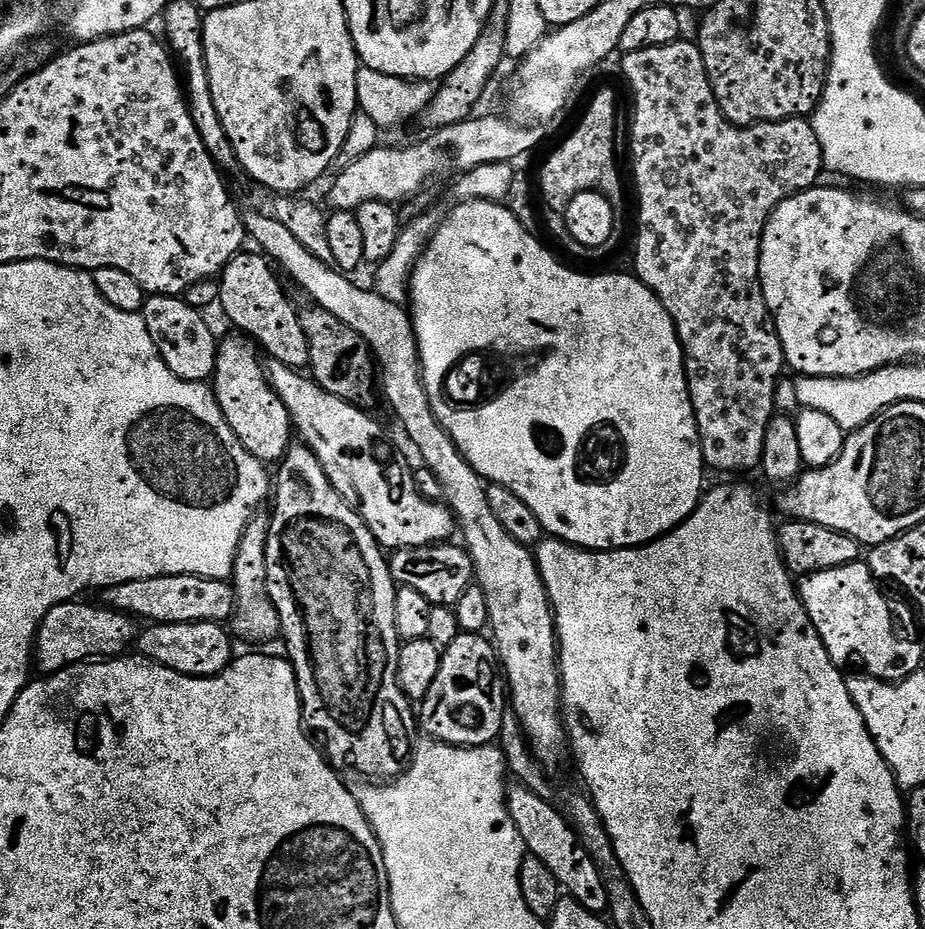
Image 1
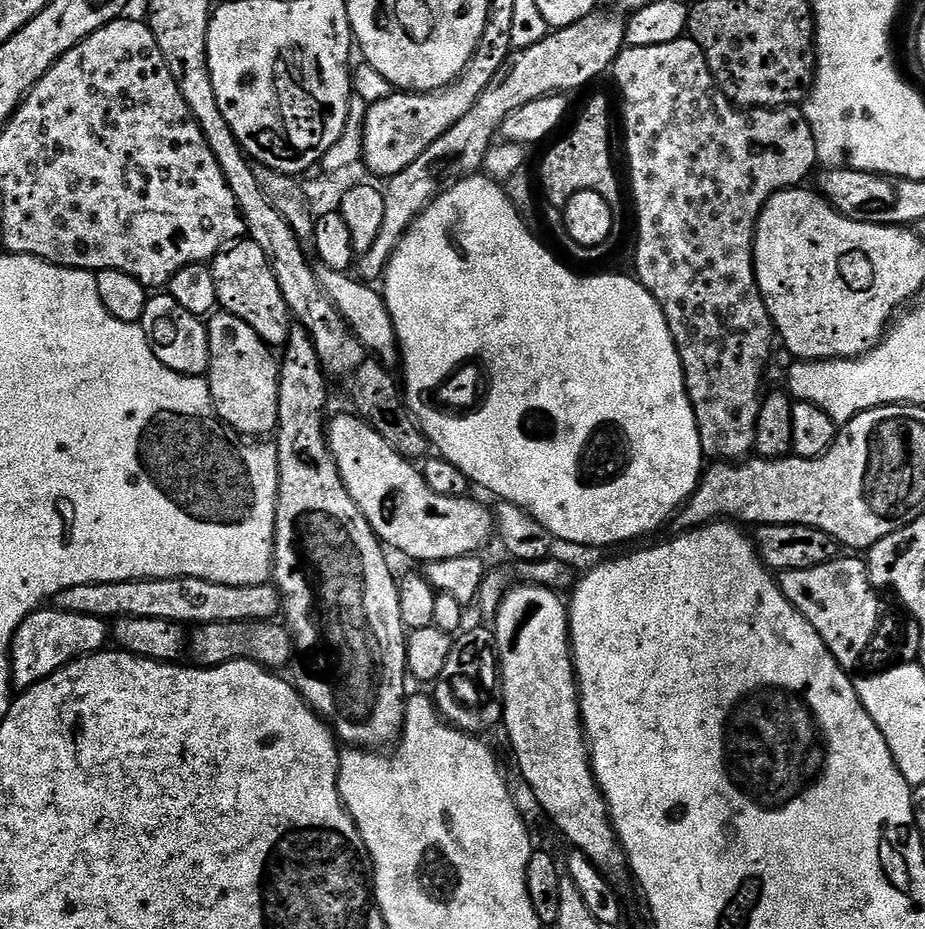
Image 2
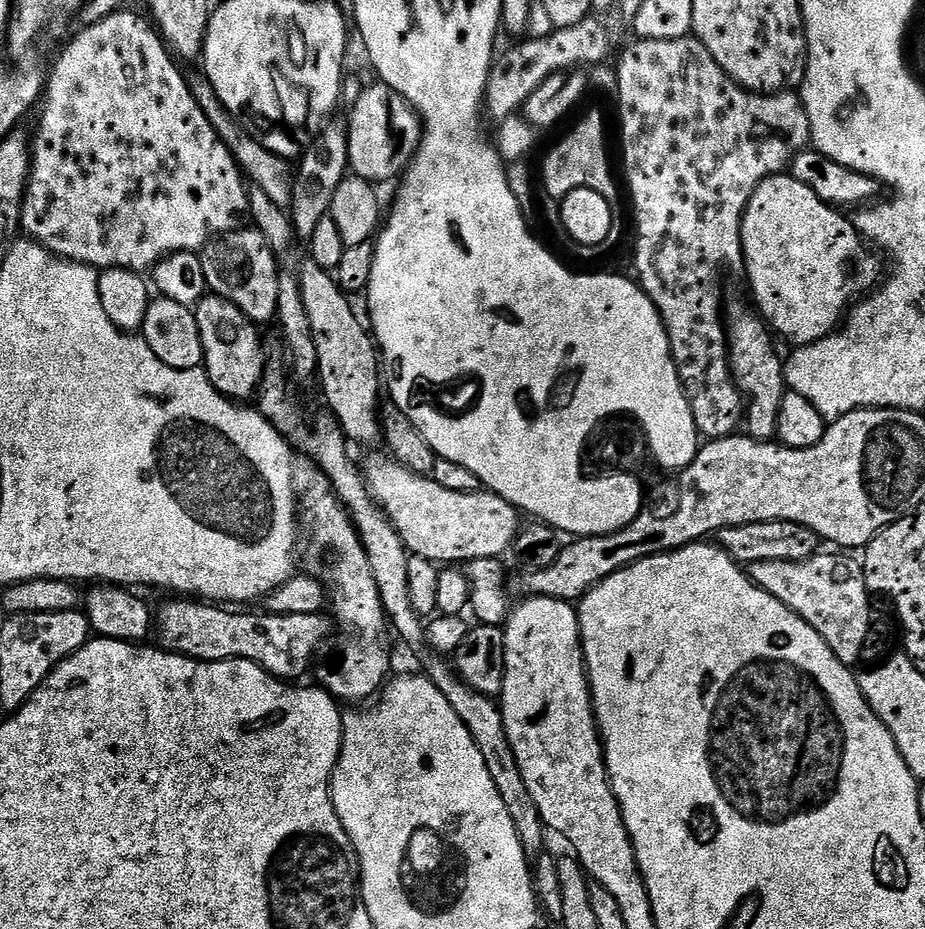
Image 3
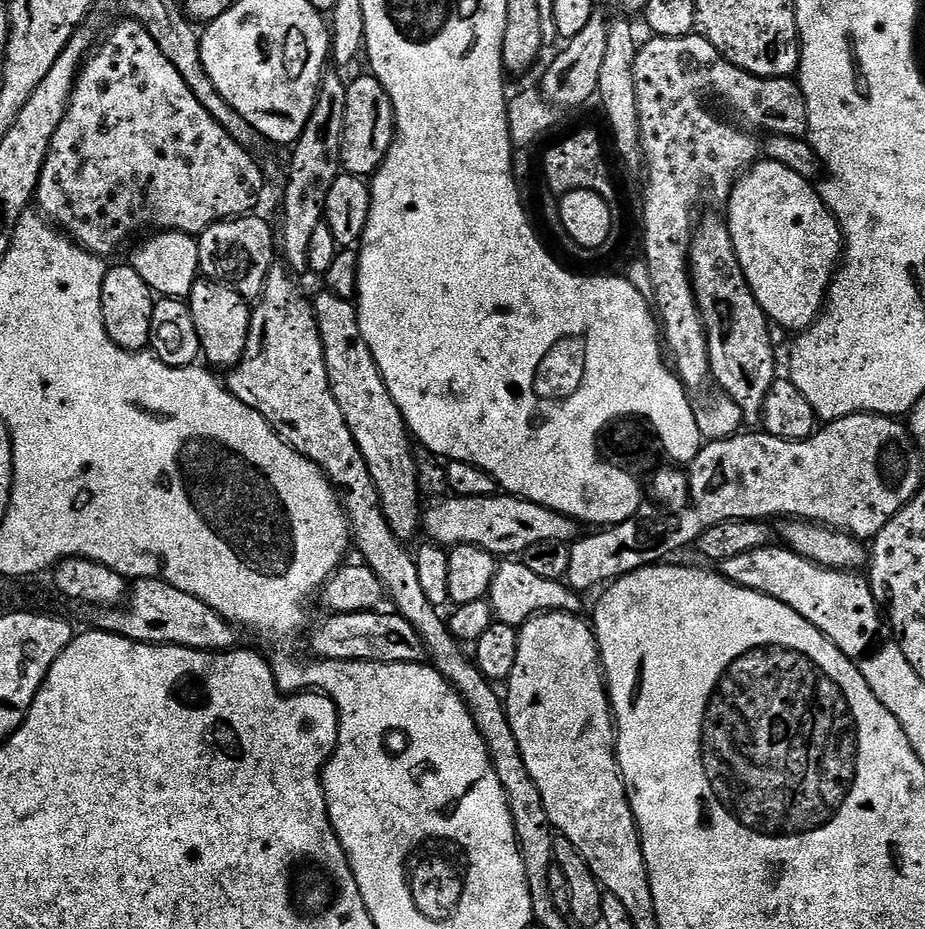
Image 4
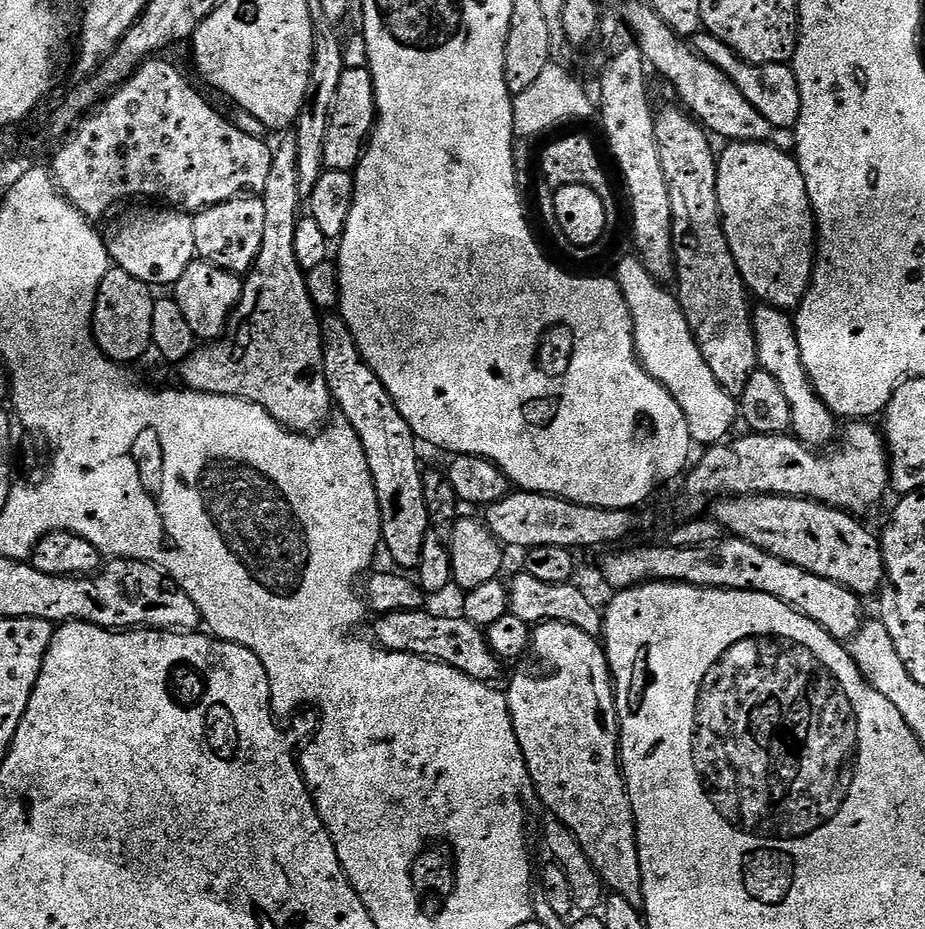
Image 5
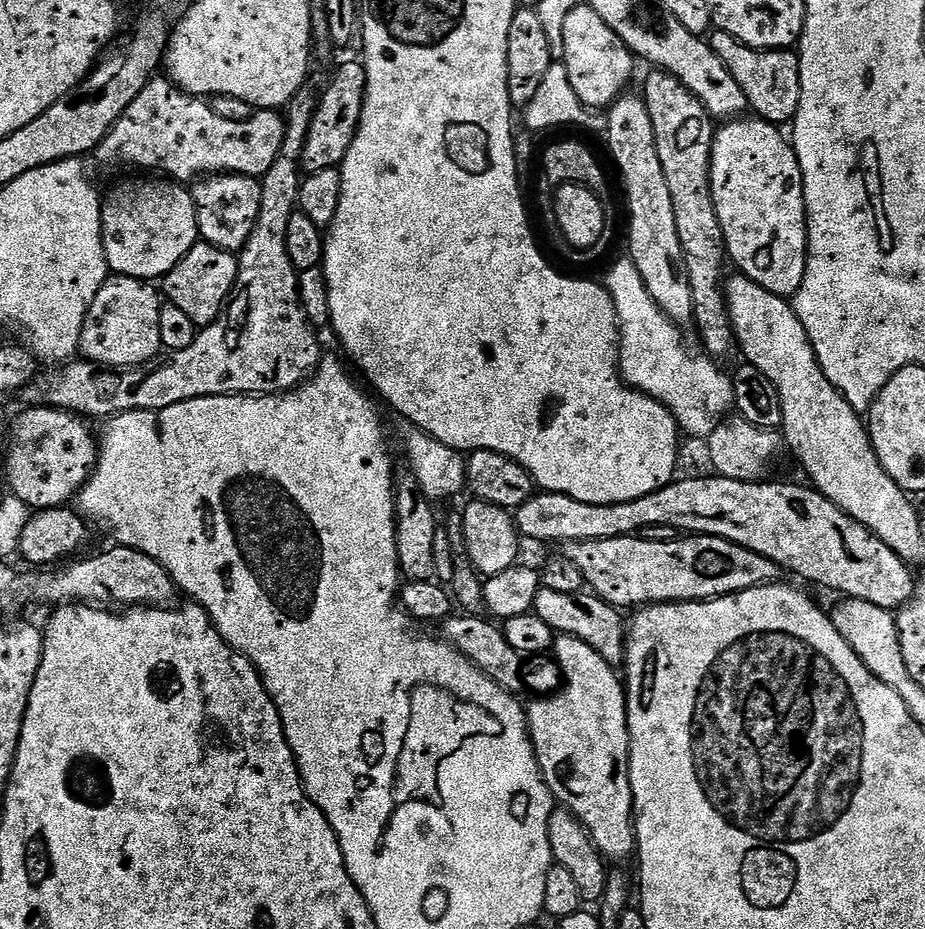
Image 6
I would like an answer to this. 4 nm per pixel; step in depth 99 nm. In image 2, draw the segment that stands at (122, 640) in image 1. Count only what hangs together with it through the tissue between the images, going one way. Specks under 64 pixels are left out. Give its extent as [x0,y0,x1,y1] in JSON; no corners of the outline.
[12,607,109,690]

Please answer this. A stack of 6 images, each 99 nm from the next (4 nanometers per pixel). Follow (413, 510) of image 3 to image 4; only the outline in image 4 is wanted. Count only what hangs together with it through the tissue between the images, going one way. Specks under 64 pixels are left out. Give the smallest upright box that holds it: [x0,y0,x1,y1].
[422,494,582,558]

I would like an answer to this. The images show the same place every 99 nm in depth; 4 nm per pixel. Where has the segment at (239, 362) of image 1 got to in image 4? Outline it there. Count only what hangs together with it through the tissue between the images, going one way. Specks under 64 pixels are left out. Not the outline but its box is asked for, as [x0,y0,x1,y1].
[186,278,252,370]

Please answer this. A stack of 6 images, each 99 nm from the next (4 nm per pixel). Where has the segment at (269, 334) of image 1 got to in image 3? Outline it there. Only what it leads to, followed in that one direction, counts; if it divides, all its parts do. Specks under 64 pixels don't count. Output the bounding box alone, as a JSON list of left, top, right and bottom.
[198,226,282,326]

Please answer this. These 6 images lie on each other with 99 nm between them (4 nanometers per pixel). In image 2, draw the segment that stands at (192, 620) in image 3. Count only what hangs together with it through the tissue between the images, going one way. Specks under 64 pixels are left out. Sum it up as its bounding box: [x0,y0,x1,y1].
[190,620,294,670]

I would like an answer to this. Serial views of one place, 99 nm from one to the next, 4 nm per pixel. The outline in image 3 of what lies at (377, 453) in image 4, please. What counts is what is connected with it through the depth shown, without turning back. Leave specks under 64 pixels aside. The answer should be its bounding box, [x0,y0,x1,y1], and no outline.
[298,258,382,444]

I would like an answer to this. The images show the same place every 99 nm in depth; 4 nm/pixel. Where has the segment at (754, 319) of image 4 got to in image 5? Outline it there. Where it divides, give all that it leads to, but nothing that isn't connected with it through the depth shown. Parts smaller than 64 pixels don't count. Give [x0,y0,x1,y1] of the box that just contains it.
[656,107,760,398]

